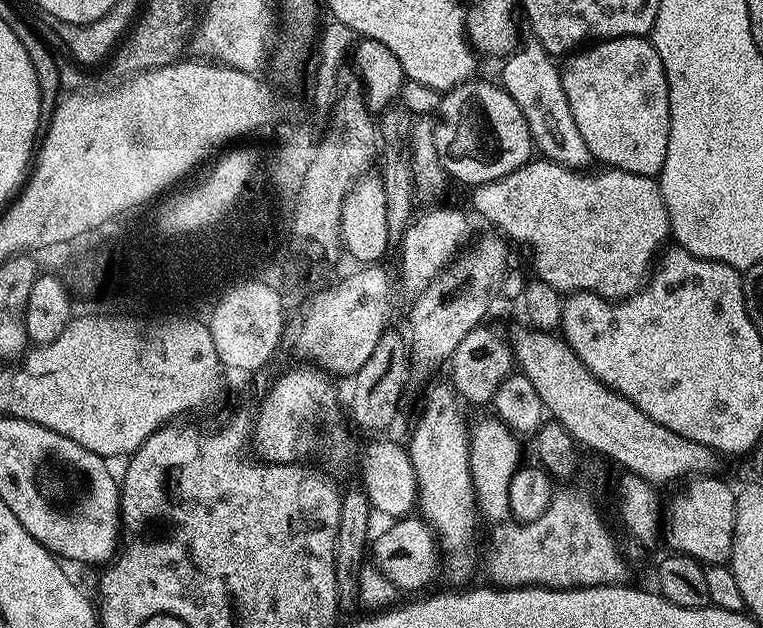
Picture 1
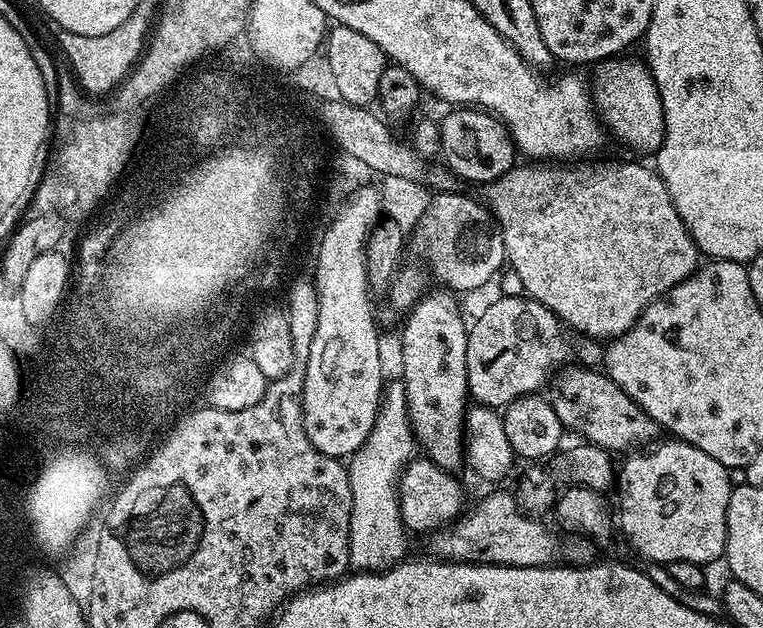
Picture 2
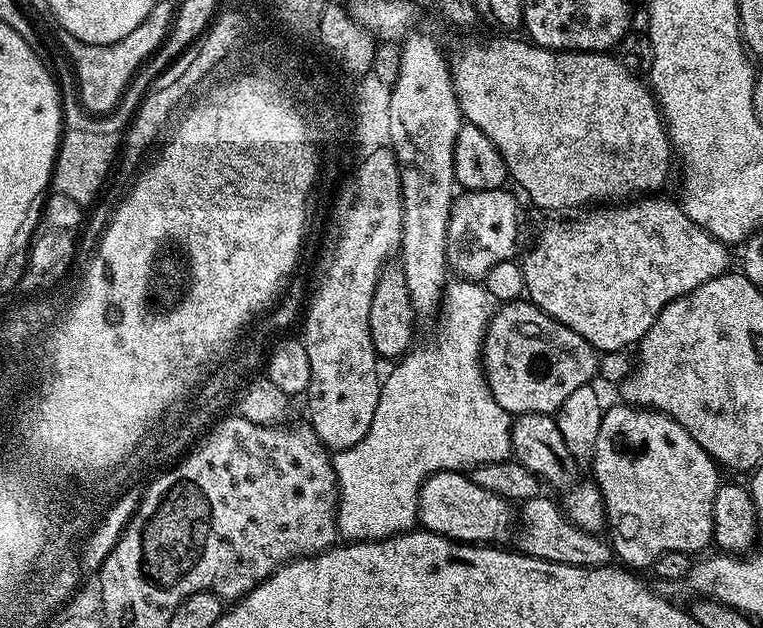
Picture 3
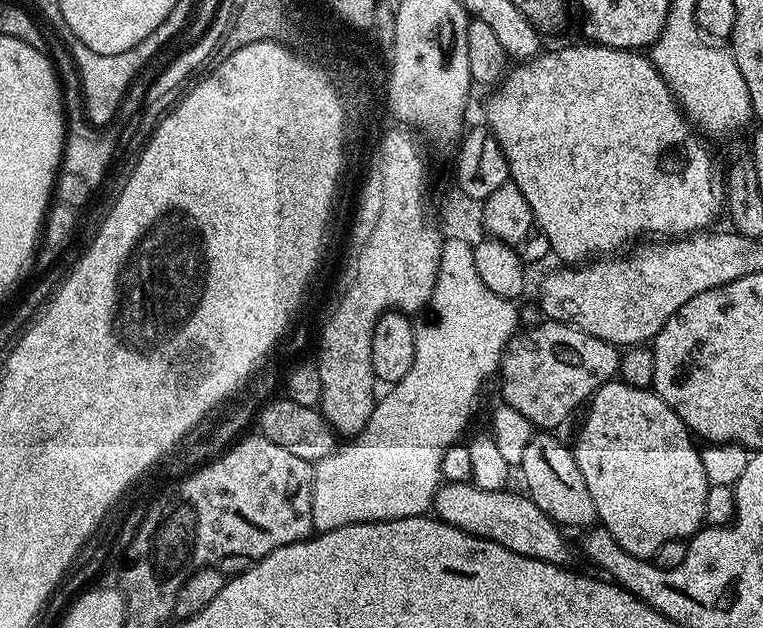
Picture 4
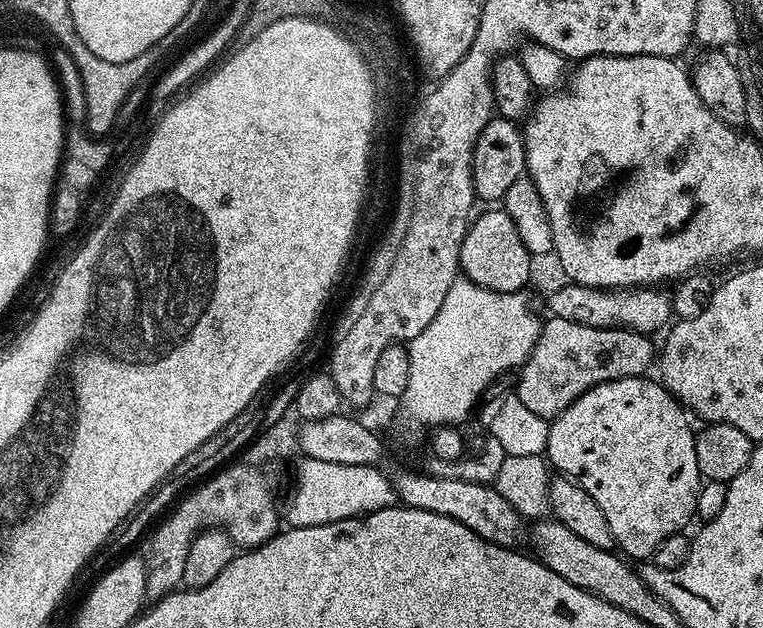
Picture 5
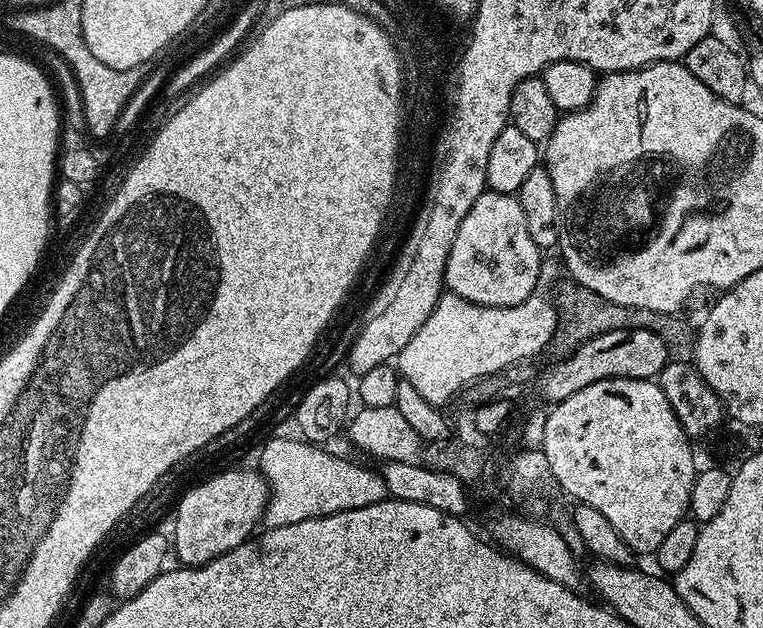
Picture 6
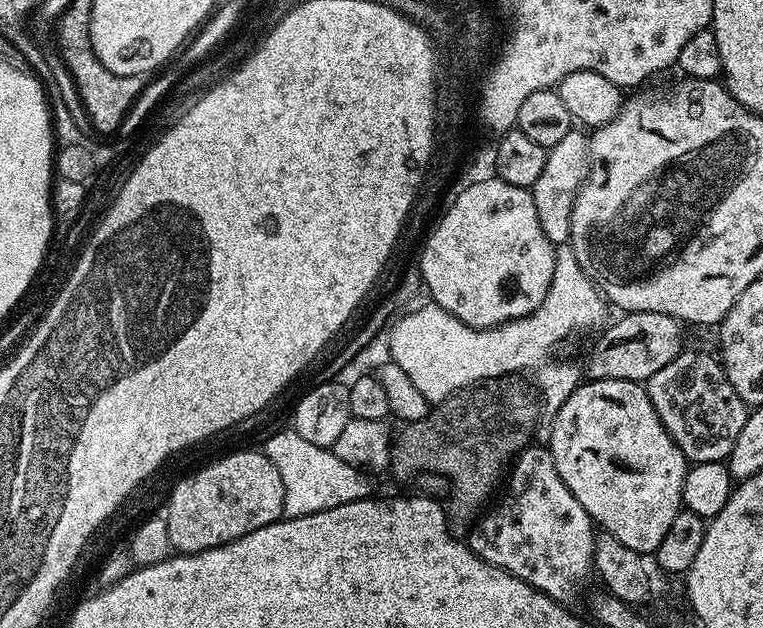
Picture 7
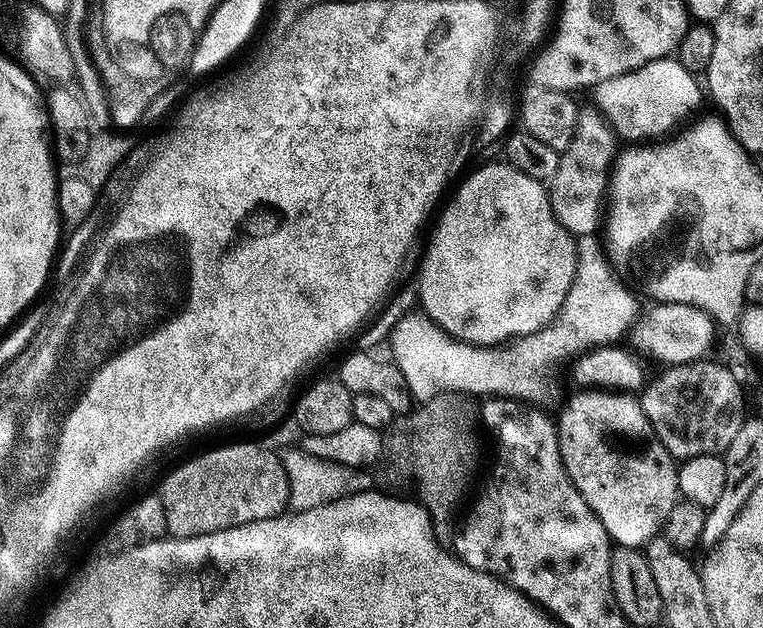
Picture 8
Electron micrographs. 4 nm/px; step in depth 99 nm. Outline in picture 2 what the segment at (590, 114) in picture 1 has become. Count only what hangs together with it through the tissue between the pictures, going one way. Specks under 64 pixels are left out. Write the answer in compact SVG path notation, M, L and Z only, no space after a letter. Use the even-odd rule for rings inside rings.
M621 54L611 60L601 60L593 72L596 73L590 79L592 102L607 135L636 152L659 152L664 141L664 111L658 86L647 63Z

